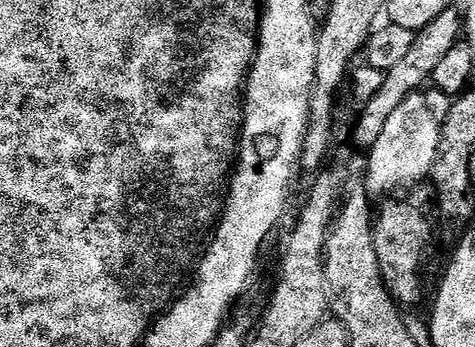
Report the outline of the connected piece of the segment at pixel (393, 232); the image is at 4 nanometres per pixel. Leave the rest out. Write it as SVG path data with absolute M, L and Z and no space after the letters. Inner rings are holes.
M417 187L407 195L385 200L381 205L384 206L375 214L372 234L378 267L384 276L384 286L397 305L416 305L424 297L424 264L427 263L428 252L432 249L433 190Z

